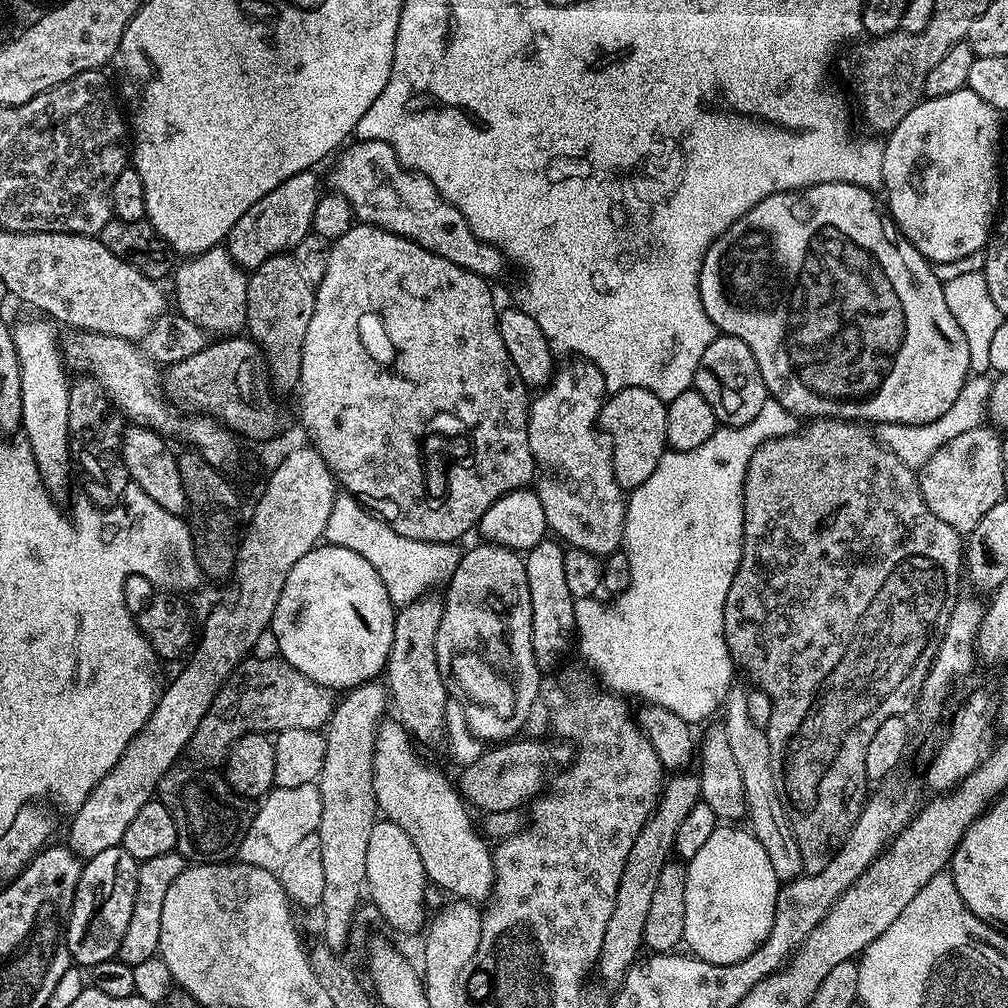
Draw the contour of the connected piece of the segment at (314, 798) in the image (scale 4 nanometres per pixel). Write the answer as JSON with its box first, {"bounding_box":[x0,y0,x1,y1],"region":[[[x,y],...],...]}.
{"bounding_box":[238,783,322,873],"region":[[[319,783],[273,787],[252,813],[250,830],[246,830],[246,838],[238,853],[239,863],[279,873],[280,867],[286,863],[286,858],[290,858],[290,853],[298,847],[298,842],[302,842],[306,834],[319,829],[321,818],[322,794]]]}

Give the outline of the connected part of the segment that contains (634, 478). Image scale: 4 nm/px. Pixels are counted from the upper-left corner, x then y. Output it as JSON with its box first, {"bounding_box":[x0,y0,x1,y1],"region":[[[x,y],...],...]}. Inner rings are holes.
{"bounding_box":[599,388,668,490],"region":[[[627,388],[605,399],[599,421],[604,433],[612,439],[612,465],[621,488],[631,490],[642,486],[642,482],[654,474],[654,466],[658,466],[668,448],[667,413],[667,403],[650,394],[650,390]]]}

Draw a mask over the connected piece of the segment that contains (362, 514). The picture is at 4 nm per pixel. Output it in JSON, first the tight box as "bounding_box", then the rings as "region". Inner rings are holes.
{"bounding_box":[324,494,462,606],"region":[[[347,494],[337,495],[334,510],[330,510],[330,518],[326,521],[324,540],[346,550],[354,550],[354,554],[362,554],[362,558],[378,570],[378,578],[382,578],[386,594],[390,594],[397,606],[429,595],[435,584],[443,585],[454,574],[462,555],[461,545],[456,542],[435,544],[398,534],[398,530],[391,528],[375,512],[369,512],[356,497]]]}

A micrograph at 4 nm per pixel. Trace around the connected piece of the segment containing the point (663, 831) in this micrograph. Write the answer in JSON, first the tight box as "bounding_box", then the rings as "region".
{"bounding_box":[598,770,701,989],"region":[[[680,770],[665,779],[664,789],[660,791],[660,801],[656,803],[656,809],[646,822],[646,826],[642,826],[630,850],[630,858],[626,862],[618,894],[614,898],[614,914],[610,914],[610,922],[606,926],[606,938],[602,942],[598,961],[605,989],[619,989],[644,948],[646,917],[650,910],[650,902],[654,899],[654,886],[658,886],[658,874],[662,874],[664,865],[669,863],[671,856],[668,855],[673,855],[678,830],[682,830],[686,814],[690,814],[690,810],[694,810],[694,806],[701,803],[700,777],[693,773],[691,776],[690,773],[688,770]]]}

